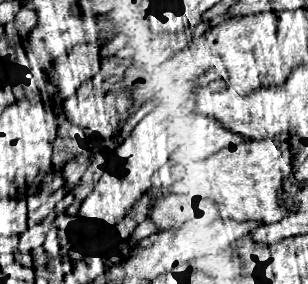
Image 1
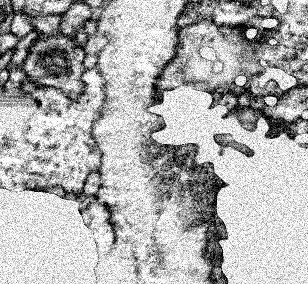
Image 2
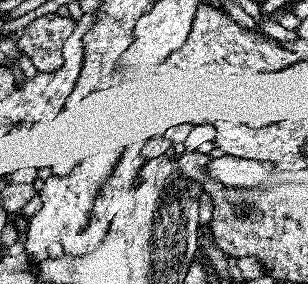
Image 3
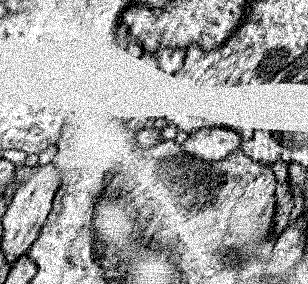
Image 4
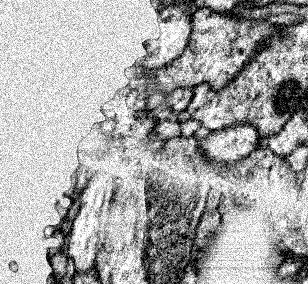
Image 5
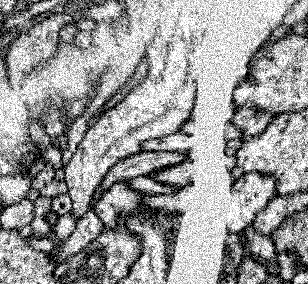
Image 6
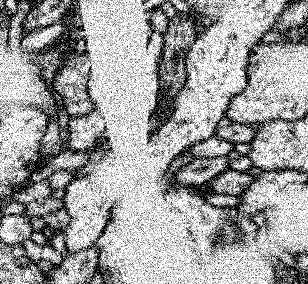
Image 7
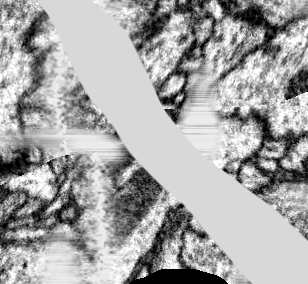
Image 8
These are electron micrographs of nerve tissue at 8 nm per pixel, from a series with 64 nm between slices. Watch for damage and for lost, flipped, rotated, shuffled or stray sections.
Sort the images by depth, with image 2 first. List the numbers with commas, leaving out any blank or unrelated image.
2, 4, 5, 3, 7, 6, 1, 8

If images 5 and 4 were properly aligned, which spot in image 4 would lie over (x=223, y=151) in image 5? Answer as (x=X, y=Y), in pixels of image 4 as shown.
(x=198, y=157)

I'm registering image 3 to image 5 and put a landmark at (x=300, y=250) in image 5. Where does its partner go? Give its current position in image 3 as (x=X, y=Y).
(x=294, y=277)

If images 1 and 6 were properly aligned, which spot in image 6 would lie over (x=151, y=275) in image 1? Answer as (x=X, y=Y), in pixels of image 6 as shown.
(x=151, y=227)

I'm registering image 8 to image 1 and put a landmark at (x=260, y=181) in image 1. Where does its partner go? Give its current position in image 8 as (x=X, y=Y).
(x=269, y=89)

